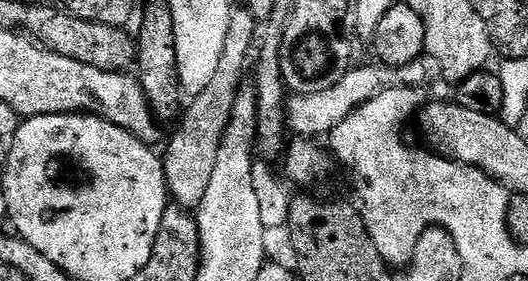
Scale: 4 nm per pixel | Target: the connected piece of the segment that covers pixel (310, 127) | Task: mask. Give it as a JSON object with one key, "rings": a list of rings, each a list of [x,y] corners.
{"rings":[[[422,60],[403,66],[373,65],[358,66],[355,70],[354,67],[347,69],[346,75],[336,84],[332,84],[332,88],[328,88],[324,92],[316,92],[315,94],[291,93],[284,105],[287,131],[302,140],[318,140],[321,134],[322,137],[330,135],[353,110],[380,92],[395,90],[401,86],[422,88],[422,85],[430,78],[431,67]]]}

